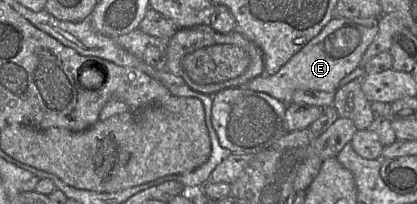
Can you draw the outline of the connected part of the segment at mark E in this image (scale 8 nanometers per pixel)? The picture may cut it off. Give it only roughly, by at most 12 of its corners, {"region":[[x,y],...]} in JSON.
{"region":[[332,18],[280,70],[242,87],[286,105],[333,92],[360,66],[379,19]]}

